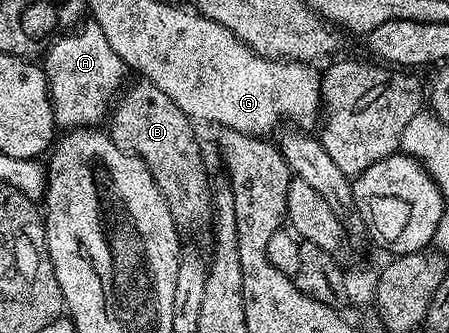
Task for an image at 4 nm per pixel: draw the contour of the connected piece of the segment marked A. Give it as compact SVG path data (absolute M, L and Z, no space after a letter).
M91 21L81 22L75 29L53 38L43 52L42 66L44 76L48 79L52 112L56 118L57 128L60 129L95 128L97 125L103 124L114 100L121 94L122 88L125 86L124 74L129 74L130 71L130 68L122 61L122 57L118 57L118 53L114 53L114 49L110 49L110 41L106 41L106 33L102 33L98 24Z

